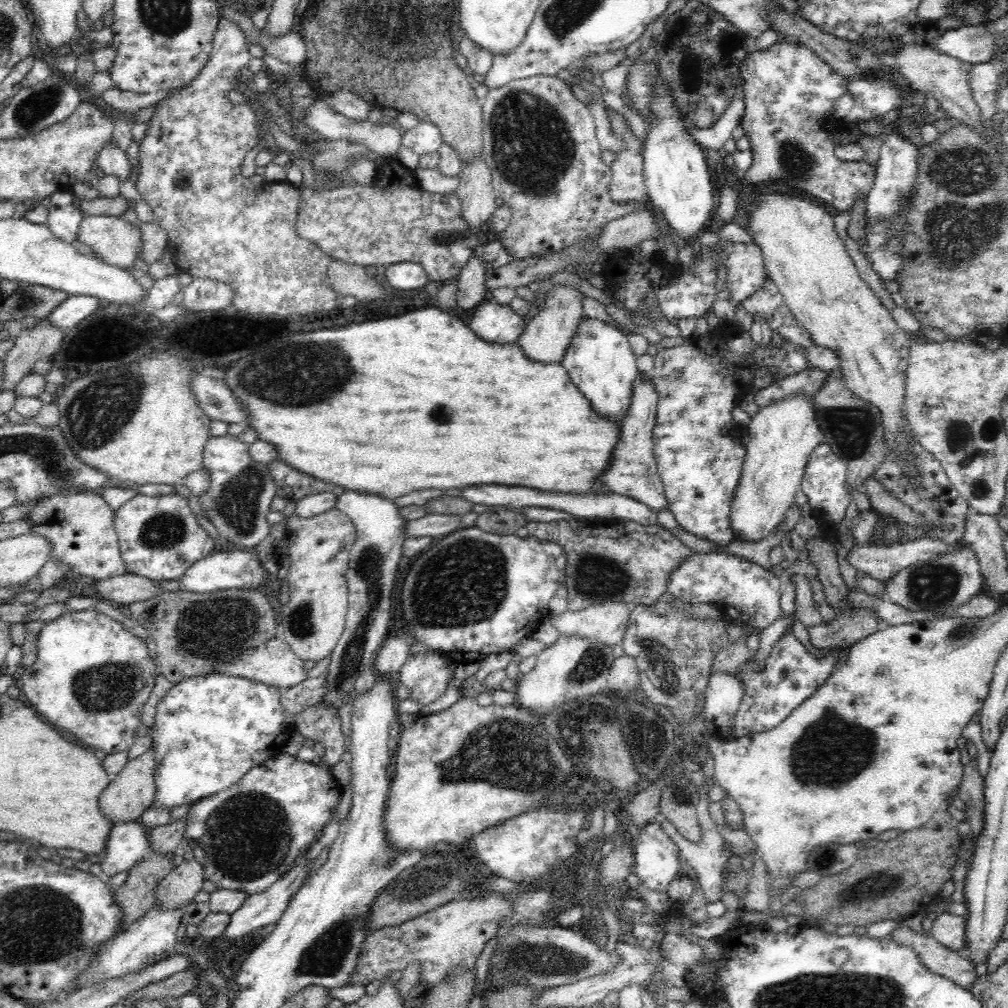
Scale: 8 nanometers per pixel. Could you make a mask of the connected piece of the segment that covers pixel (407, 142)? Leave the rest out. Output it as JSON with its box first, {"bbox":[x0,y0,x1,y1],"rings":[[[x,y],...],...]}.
{"bbox":[401,121,442,156],"rings":[[[420,121],[415,127],[403,130],[401,144],[418,156],[438,151],[442,143],[439,128],[430,121]]]}

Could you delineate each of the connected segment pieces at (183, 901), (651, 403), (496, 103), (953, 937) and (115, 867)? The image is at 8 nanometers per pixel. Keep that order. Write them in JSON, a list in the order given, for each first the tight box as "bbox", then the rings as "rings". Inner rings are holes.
[{"bbox":[154,860,205,910],"rings":[[[184,860],[158,886],[154,908],[178,910],[193,901],[205,882],[203,868],[195,860]]]},{"bbox":[602,372,669,513],"rings":[[[641,372],[634,380],[632,403],[628,408],[628,416],[624,416],[624,422],[622,422],[622,434],[620,434],[620,442],[616,444],[616,450],[614,450],[614,460],[612,460],[606,476],[602,478],[602,482],[612,492],[632,497],[651,508],[652,512],[657,513],[660,510],[669,509],[666,495],[664,495],[663,482],[658,472],[658,466],[656,466],[656,458],[652,454],[659,395],[653,382],[645,381],[640,374]]]},{"bbox":[481,75,646,259],"rings":[[[538,75],[524,79],[511,80],[500,88],[491,88],[487,95],[481,100],[482,122],[483,122],[483,152],[482,157],[491,172],[491,186],[496,198],[502,198],[503,204],[511,208],[512,217],[507,228],[499,234],[498,241],[514,259],[525,259],[526,257],[551,255],[575,244],[578,239],[591,235],[602,228],[607,222],[626,216],[636,210],[643,210],[646,206],[642,203],[616,204],[610,199],[609,189],[611,184],[611,167],[602,161],[600,156],[600,145],[597,139],[595,120],[590,109],[576,99],[571,87],[558,76]]]},{"bbox":[930,913,966,952],"rings":[[[942,913],[933,917],[930,936],[953,952],[965,948],[966,924],[962,916]]]},{"bbox":[100,820,149,880],"rings":[[[140,820],[114,824],[106,840],[104,860],[100,863],[105,880],[129,871],[148,854],[149,849],[148,829]]]}]

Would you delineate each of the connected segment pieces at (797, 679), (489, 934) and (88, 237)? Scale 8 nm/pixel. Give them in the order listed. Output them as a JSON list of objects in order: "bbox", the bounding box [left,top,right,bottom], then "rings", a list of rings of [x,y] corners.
[{"bbox":[723,632,838,741],"rings":[[[792,632],[782,635],[774,643],[767,657],[762,662],[757,662],[753,657],[734,674],[743,684],[743,695],[737,714],[733,716],[733,725],[723,740],[732,741],[776,728],[794,708],[798,708],[808,696],[812,696],[812,693],[820,688],[820,684],[828,680],[830,672],[838,664],[836,652],[826,652],[825,656],[818,658],[811,656]]]},{"bbox":[349,894,515,990],"rings":[[[486,894],[482,898],[457,899],[450,903],[441,905],[439,908],[426,912],[412,920],[407,920],[397,926],[388,926],[380,930],[372,931],[371,934],[360,945],[360,954],[356,960],[356,968],[350,976],[349,984],[361,984],[366,986],[374,980],[385,980],[386,977],[395,970],[404,970],[410,962],[419,962],[420,974],[418,983],[426,985],[426,990],[430,990],[436,983],[442,982],[451,975],[452,971],[470,969],[476,971],[475,962],[486,944],[497,936],[497,931],[503,926],[506,918],[514,918],[515,908],[513,902],[507,900],[503,894]]]},{"bbox":[77,217,144,269],"rings":[[[83,217],[77,239],[91,246],[100,260],[121,269],[133,267],[136,260],[142,260],[144,242],[140,227],[121,217]]]}]

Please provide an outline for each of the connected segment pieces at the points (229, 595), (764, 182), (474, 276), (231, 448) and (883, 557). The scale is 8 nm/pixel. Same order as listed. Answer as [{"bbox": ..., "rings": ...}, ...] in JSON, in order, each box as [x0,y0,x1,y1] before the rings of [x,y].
[{"bbox":[124,591,279,684],"rings":[[[263,591],[162,592],[148,600],[128,604],[124,609],[127,616],[152,635],[159,672],[173,684],[192,676],[212,674],[215,667],[236,661],[246,650],[279,637],[278,618]]]},{"bbox":[740,40,876,212],"rings":[[[778,40],[776,44],[768,48],[765,52],[755,51],[752,54],[748,54],[747,58],[742,62],[740,66],[740,75],[742,75],[742,91],[744,91],[744,114],[741,118],[742,129],[744,129],[744,135],[750,140],[750,153],[752,153],[752,164],[750,168],[745,172],[744,179],[746,179],[746,186],[757,190],[760,188],[763,190],[768,190],[768,188],[773,188],[773,190],[779,189],[785,194],[792,195],[802,195],[808,196],[810,199],[816,200],[819,204],[824,204],[828,210],[836,209],[838,212],[848,211],[849,208],[855,203],[858,197],[868,196],[870,190],[874,188],[875,182],[875,172],[876,168],[873,166],[868,166],[868,164],[863,161],[842,161],[834,155],[834,144],[833,136],[836,132],[841,130],[842,123],[839,120],[833,119],[833,112],[835,111],[836,101],[846,92],[849,80],[847,77],[834,72],[832,67],[822,58],[819,58],[812,50],[804,47],[803,45],[797,44],[787,44],[783,40]]]},{"bbox":[456,251,488,310],"rings":[[[477,251],[457,275],[456,300],[462,310],[474,309],[481,301],[486,300],[485,272],[488,266],[480,251]]]},{"bbox":[199,436,276,549],"rings":[[[210,436],[206,442],[203,451],[203,468],[210,475],[210,488],[199,498],[200,508],[202,508],[205,517],[210,521],[218,531],[218,537],[215,538],[217,549],[253,549],[263,538],[269,535],[270,525],[267,521],[267,515],[270,512],[270,503],[276,496],[276,483],[272,477],[272,471],[268,465],[255,462],[249,454],[249,445],[240,442],[237,436]]]},{"bbox":[845,537,957,582],"rings":[[[927,537],[887,547],[864,543],[853,547],[845,559],[860,573],[884,582],[910,564],[930,560],[936,555],[948,552],[957,544],[944,545],[942,541]]]}]

